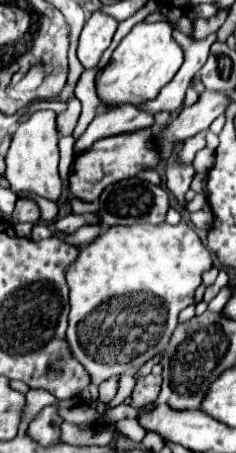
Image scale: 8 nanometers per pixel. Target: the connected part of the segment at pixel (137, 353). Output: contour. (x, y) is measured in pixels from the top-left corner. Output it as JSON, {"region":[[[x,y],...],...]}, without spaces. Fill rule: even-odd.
{"region":[[[188,224],[108,226],[94,242],[82,246],[76,260],[66,268],[66,282],[70,288],[66,336],[74,358],[92,376],[92,384],[98,386],[110,376],[124,374],[128,366],[140,368],[160,354],[178,324],[180,310],[194,304],[194,292],[202,284],[202,272],[208,268],[212,268],[212,254],[202,246],[196,230]]]}

